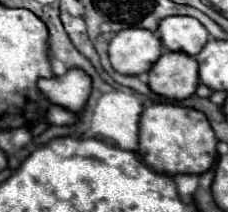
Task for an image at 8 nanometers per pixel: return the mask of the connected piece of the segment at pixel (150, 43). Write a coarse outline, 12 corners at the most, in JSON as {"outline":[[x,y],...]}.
{"outline":[[141,28],[117,32],[109,60],[119,74],[141,76],[163,44]]}

